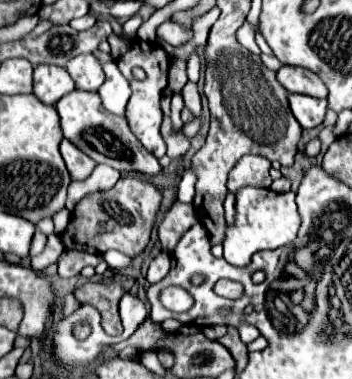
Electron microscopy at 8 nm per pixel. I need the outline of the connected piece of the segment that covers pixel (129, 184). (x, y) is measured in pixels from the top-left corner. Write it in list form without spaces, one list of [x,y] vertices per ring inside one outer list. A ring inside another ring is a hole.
[[[122,175],[120,181],[108,189],[82,197],[70,217],[66,231],[60,235],[60,241],[66,249],[88,251],[88,253],[106,253],[108,249],[118,249],[128,257],[140,255],[152,235],[156,215],[160,211],[162,191],[150,181],[142,181],[134,175]]]

